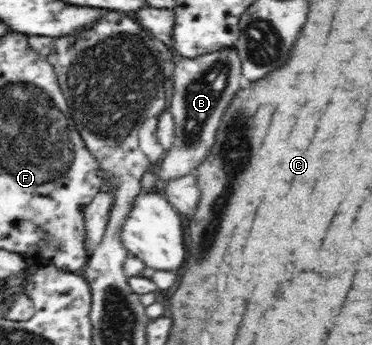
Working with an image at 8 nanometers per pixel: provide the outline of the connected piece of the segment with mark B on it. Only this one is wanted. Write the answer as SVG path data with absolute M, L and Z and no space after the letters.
M225 47L221 50L191 59L178 57L171 65L170 70L173 71L174 86L173 94L171 95L171 105L169 105L168 110L173 115L176 133L173 147L165 151L160 172L156 175L159 189L165 182L189 174L191 169L195 169L205 161L215 143L215 135L221 116L228 108L233 95L241 87L239 85L239 81L241 81L241 58L239 58L236 48Z

